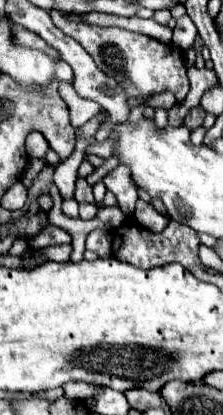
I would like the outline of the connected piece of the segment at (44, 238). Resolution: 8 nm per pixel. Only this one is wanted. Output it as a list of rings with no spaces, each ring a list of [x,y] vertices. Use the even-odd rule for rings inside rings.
[[[47,225],[37,236],[29,238],[28,244],[35,248],[45,248],[52,245],[68,244],[71,242],[71,236],[64,230],[64,233],[58,233],[58,227]]]

